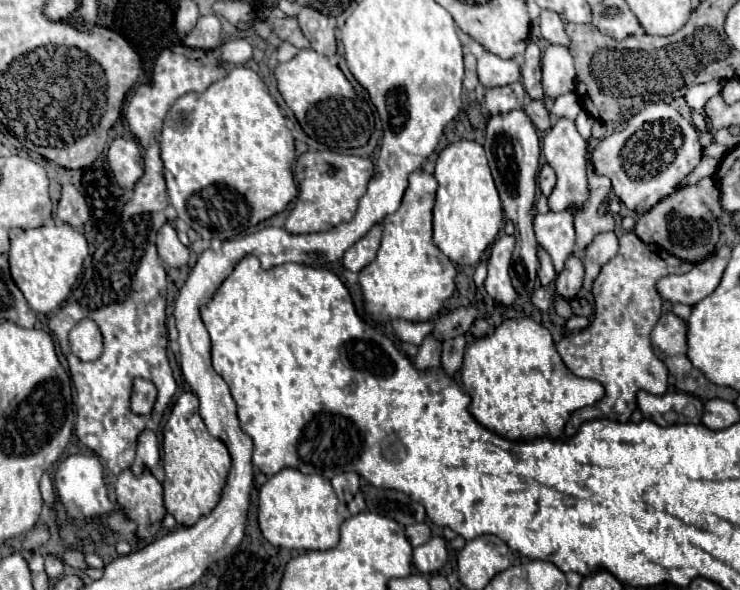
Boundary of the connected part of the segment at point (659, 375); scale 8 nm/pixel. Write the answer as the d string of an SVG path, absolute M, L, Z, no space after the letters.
M633 231L619 237L619 253L601 269L593 281L595 315L587 329L565 335L557 343L557 351L567 369L577 377L595 379L605 387L605 397L581 411L575 411L567 421L565 433L571 437L587 421L611 419L627 423L637 409L637 393L647 391L663 395L667 391L667 367L655 357L649 333L661 315L661 297L655 283L669 273L687 273L693 265L669 255L659 245L643 243Z

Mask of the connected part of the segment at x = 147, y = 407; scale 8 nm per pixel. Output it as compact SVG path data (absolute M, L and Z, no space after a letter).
M135 379L129 409L135 415L151 415L155 401L157 401L157 387L147 379Z

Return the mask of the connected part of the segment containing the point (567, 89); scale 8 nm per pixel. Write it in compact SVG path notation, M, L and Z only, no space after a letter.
M547 45L541 57L543 89L549 97L559 97L575 91L573 55L563 45Z

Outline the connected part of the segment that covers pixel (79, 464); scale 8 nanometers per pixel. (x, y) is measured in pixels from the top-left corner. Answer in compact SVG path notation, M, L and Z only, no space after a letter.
M69 455L65 461L59 463L53 485L57 489L59 499L63 501L67 513L75 519L85 519L85 517L99 517L103 513L111 513L113 509L119 509L113 505L107 497L105 481L103 481L103 465L95 455Z

